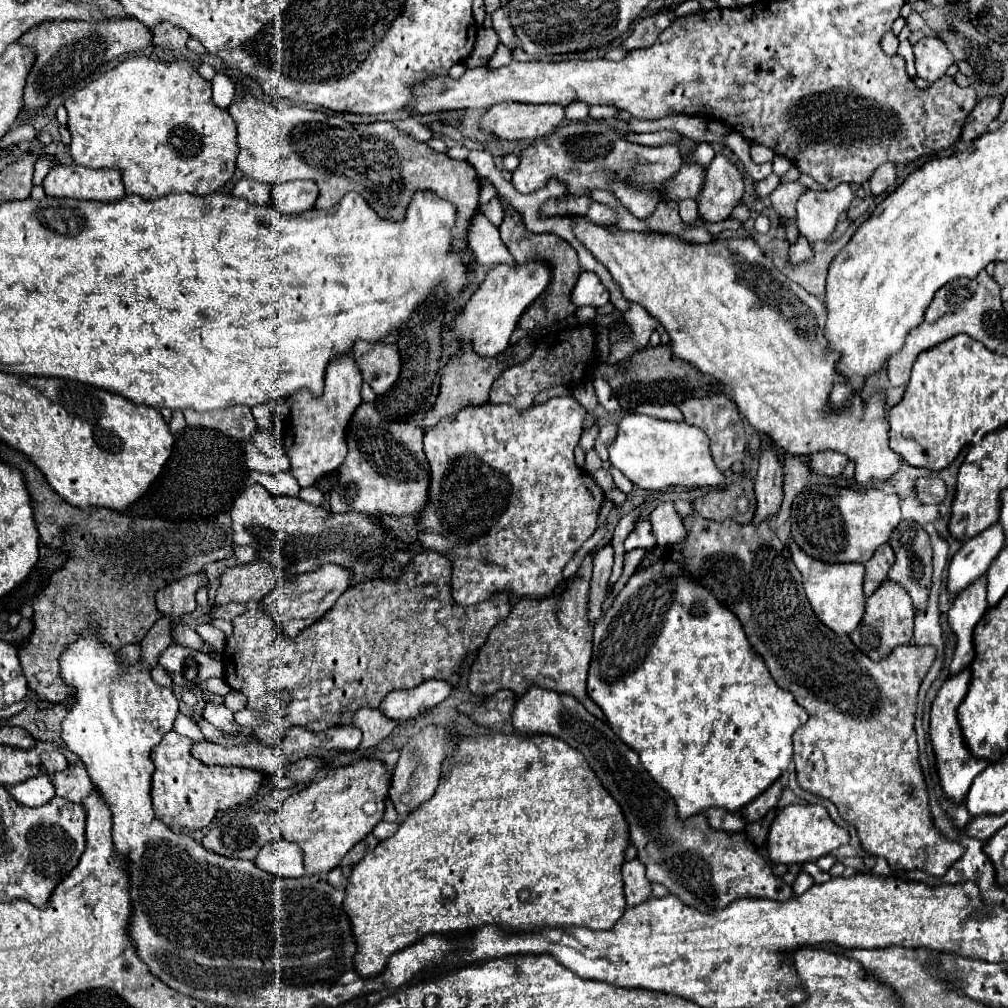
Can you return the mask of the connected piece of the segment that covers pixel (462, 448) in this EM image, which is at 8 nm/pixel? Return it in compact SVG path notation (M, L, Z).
M556 397L550 399L544 405L534 405L528 411L518 411L516 407L510 407L506 403L492 405L484 403L478 407L466 407L454 417L442 419L436 427L428 429L424 435L424 453L430 463L430 489L428 489L428 501L426 507L416 515L418 523L418 541L426 549L434 549L440 555L444 555L452 565L452 597L458 605L474 605L490 599L496 593L514 593L518 597L544 597L554 591L554 587L562 581L562 569L564 565L574 557L574 553L582 547L586 539L592 537L592 533L598 527L598 513L604 503L604 491L600 485L584 473L576 461L574 461L574 447L580 441L582 435L582 419L586 415L586 409L572 397Z

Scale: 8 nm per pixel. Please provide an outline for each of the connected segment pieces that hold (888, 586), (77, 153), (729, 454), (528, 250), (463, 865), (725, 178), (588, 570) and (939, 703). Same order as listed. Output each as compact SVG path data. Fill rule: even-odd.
M886 581L882 583L882 587L878 587L878 591L872 597L868 597L862 623L858 629L850 633L850 639L872 661L882 661L892 653L894 647L910 645L912 635L914 635L914 607L910 603L910 595L906 595L906 591L902 591L902 587L898 587L896 583Z
M130 57L76 91L64 105L68 111L68 129L72 133L72 161L92 169L118 169L126 193L142 195L146 201L170 193L206 197L224 187L234 175L238 155L234 121L228 117L228 111L218 111L218 107L210 103L210 83L204 81L190 63L168 65L150 57Z
M704 397L704 399L686 399L684 403L678 405L684 413L684 421L694 425L694 427L700 427L708 437L710 437L710 451L712 451L712 457L714 457L714 463L726 471L730 469L736 461L742 461L744 459L744 453L746 453L746 431L744 431L744 421L742 421L742 415L738 415L738 409L736 409L736 403L726 399L726 397Z
M506 223L500 225L500 235L504 245L508 247L508 251L512 253L512 257L516 261L530 261L530 259L546 259L552 267L552 283L550 287L538 297L536 303L532 303L524 315L520 317L518 327L520 329L534 329L534 327L542 327L542 325L552 325L554 321L560 321L568 315L572 315L576 311L576 305L570 301L570 293L582 273L582 267L578 263L578 255L574 251L572 245L568 245L564 239L556 237L556 235L536 235L532 231L528 231L526 227L510 227Z
M494 733L494 735L480 735L480 737L454 737L456 749L450 757L444 759L442 771L444 777L440 777L436 795L438 799L430 799L422 803L418 809L414 809L398 827L398 831L386 839L380 841L378 847L368 853L358 867L352 869L350 875L350 885L346 887L346 899L344 899L344 909L350 915L352 921L352 931L356 935L358 943L358 953L356 953L356 971L364 977L376 977L382 973L386 959L420 941L422 937L430 933L452 933L452 931L466 931L472 927L480 927L486 923L500 923L508 927L510 931L538 931L544 927L588 927L588 929L610 929L614 923L622 917L626 909L624 901L624 887L622 887L622 877L620 869L624 865L624 853L630 845L630 835L628 835L628 825L622 815L620 805L614 801L614 797L602 787L600 779L592 771L592 767L586 763L584 755L576 749L572 749L566 741L552 737L552 735L542 735L542 733ZM522 889L530 889L530 899L522 903L518 899L518 893Z
M716 155L706 169L704 185L696 197L698 215L708 223L726 221L744 193L742 173L726 155Z
M588 555L578 571L580 575L570 583L570 587L560 595L560 597L548 597L548 599L522 599L518 601L510 615L500 621L492 631L488 641L480 647L478 657L470 669L470 681L468 689L478 695L486 697L492 695L498 689L510 689L516 695L522 695L530 683L538 683L540 687L560 691L560 693L570 693L574 695L592 715L598 719L604 719L604 713L594 701L586 695L586 677L588 677L588 667L590 667L590 657L592 657L592 629L594 625L588 623L586 619L586 603L588 603L588 587L592 579L592 557Z
M966 667L964 671L952 675L940 689L940 693L936 695L936 701L932 703L932 711L930 711L930 739L932 739L932 747L936 753L936 767L938 767L938 775L940 775L940 783L944 793L952 799L952 801L962 801L974 781L974 777L988 767L988 759L976 759L964 739L962 739L962 729L958 725L958 705L962 703L962 699L966 697L970 685L970 667Z

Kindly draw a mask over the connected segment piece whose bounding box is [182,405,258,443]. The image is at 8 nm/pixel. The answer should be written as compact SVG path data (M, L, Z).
M234 405L228 409L218 409L218 411L208 411L208 413L184 409L182 413L184 413L188 425L216 429L242 443L252 441L252 435L258 431L254 415L252 415L250 407L246 407L246 405Z

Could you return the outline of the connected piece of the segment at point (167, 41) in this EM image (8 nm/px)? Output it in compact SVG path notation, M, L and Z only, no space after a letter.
M160 23L158 27L154 27L154 45L158 47L168 47L168 49L182 49L186 47L188 41L188 33L174 27L172 23Z

